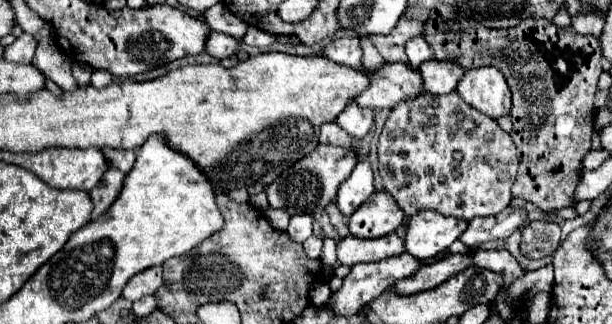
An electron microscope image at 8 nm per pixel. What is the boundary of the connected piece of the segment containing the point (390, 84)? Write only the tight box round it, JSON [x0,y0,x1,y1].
[354,63,422,107]

